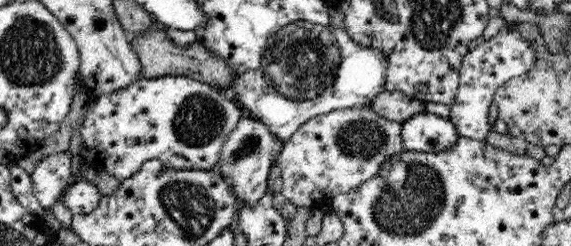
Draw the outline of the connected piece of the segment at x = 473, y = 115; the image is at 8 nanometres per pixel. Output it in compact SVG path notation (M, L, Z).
M508 23L496 36L489 41L485 40L463 59L459 71L460 84L457 95L450 105L451 114L448 118L460 135L474 140L485 140L490 132L489 105L497 88L509 79L523 75L536 65L536 47L532 47L519 34L517 25L520 23Z

